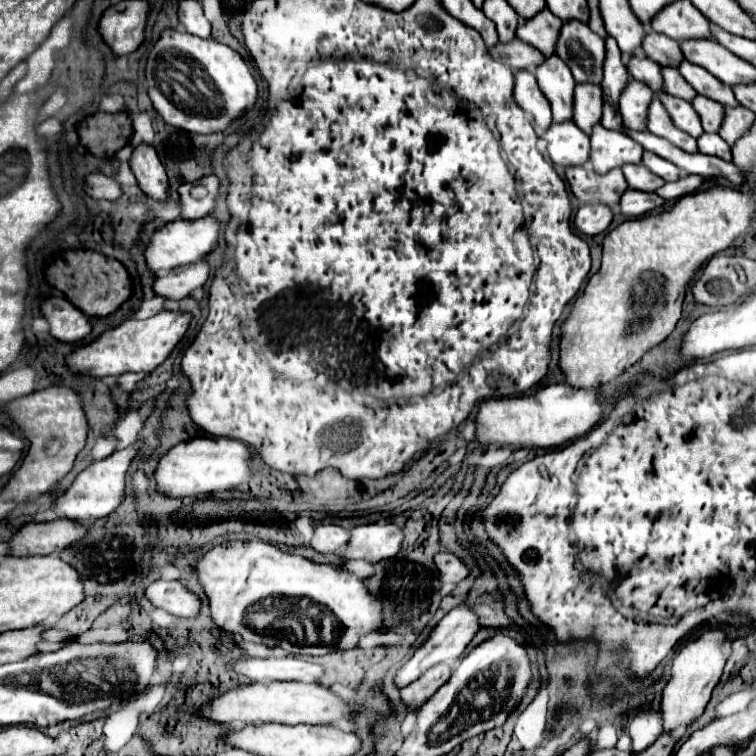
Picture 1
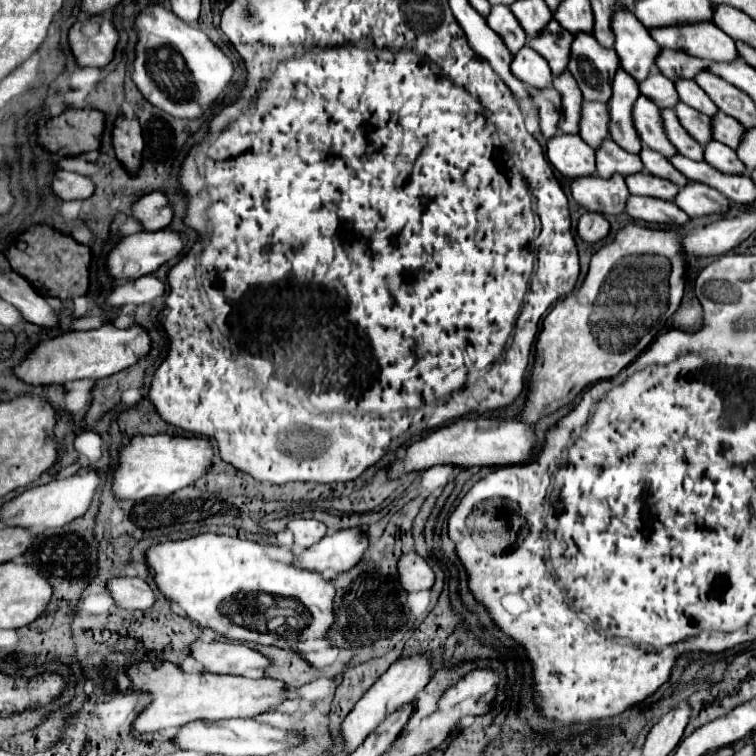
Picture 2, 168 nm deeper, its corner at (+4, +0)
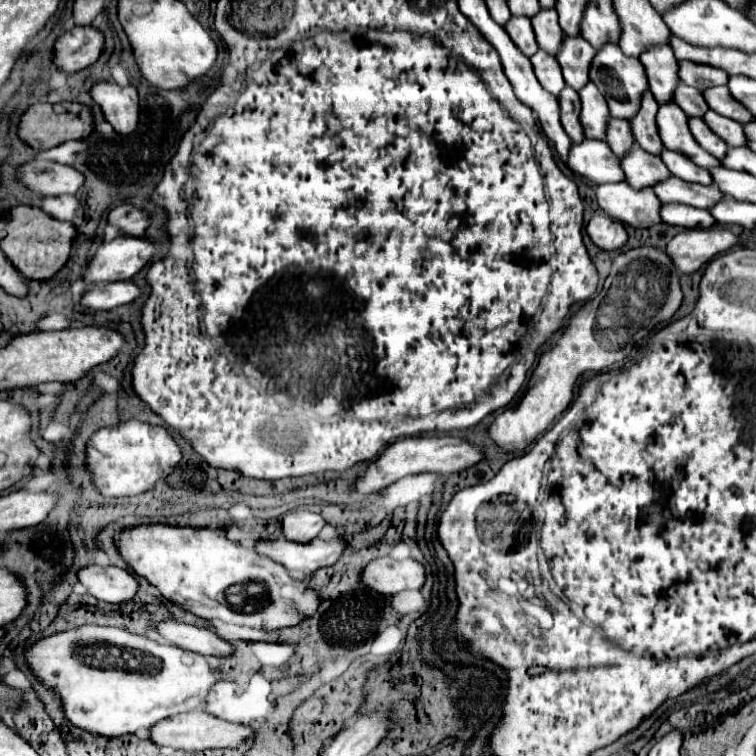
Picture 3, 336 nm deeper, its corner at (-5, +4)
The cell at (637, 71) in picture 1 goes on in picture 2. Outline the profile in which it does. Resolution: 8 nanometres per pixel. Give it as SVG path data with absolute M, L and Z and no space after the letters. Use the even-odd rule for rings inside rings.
M657 70L649 72L649 76L643 82L639 82L639 92L645 94L649 100L653 100L659 108L661 106L673 108L677 104L677 100L679 100L673 82L669 78L665 78Z

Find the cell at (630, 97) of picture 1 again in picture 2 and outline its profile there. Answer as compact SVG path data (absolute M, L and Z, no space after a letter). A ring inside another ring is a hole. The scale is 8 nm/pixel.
M639 96L633 104L633 124L639 138L653 150L659 150L669 158L669 154L677 154L669 142L665 142L665 134L661 134L661 122L657 122L657 106L649 102L649 98Z

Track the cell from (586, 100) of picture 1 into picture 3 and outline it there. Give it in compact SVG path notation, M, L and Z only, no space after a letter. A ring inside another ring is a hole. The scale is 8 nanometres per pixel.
M610 118L608 132L606 132L606 142L610 144L610 148L614 150L614 154L618 158L624 158L632 150L632 146L636 144L634 142L634 134L630 130L630 122L622 122L618 118Z

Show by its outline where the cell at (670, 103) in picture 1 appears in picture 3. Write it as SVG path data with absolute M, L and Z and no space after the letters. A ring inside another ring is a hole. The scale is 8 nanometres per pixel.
M710 110L710 112L706 112L704 122L706 122L720 138L724 138L724 142L726 142L730 148L734 148L734 146L748 146L744 128L742 128L742 124L738 124L736 120L730 120L730 118L720 116L720 114L716 114L714 110Z

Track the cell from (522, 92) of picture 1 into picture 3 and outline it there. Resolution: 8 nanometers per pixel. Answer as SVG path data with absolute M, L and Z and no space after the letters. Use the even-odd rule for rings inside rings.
M566 86L558 98L560 102L560 112L562 112L562 126L566 134L574 140L574 144L584 142L584 130L580 124L580 98L578 92L570 86Z

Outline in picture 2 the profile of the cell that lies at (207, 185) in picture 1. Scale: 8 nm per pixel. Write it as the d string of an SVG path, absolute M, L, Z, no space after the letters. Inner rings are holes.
M151 192L135 202L133 216L145 226L145 230L161 230L173 220L173 206L163 192Z

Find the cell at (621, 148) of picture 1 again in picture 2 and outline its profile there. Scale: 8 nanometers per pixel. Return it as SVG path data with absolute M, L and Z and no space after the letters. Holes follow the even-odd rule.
M605 138L601 142L601 146L595 150L595 156L597 156L597 176L601 178L609 178L615 172L627 176L643 170L641 158L617 146L617 142L613 142L611 138Z

